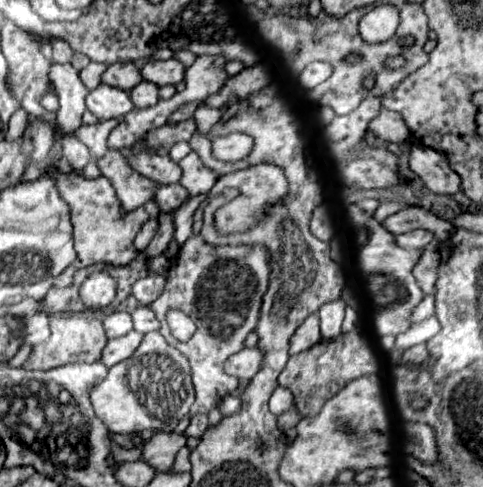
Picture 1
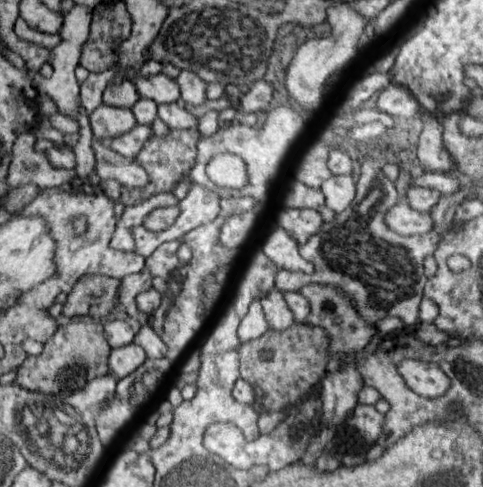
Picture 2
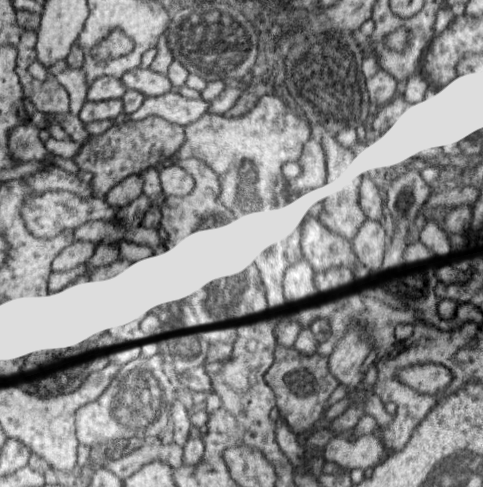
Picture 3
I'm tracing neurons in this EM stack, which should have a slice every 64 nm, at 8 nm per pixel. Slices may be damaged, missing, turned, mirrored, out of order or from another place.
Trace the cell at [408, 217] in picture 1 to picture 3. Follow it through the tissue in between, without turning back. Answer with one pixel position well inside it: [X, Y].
[460, 219]

